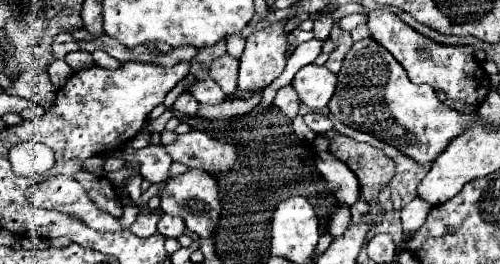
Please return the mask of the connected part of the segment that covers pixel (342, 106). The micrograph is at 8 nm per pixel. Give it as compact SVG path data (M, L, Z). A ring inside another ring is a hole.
M365 38L351 46L337 76L339 84L329 102L333 118L343 124L349 124L351 128L367 132L381 142L395 146L421 166L437 160L437 156L449 146L453 138L463 134L471 122L479 120L477 112L459 114L457 110L441 102L429 84L425 86L413 84L407 78L403 66L373 38ZM383 70L389 70L385 94L383 94Z

